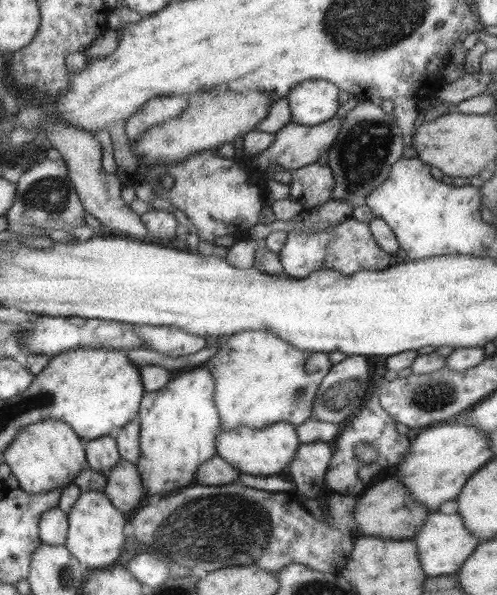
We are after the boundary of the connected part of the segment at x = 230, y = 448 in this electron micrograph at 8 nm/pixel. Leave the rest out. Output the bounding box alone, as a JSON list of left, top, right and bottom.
[214,421,297,476]

